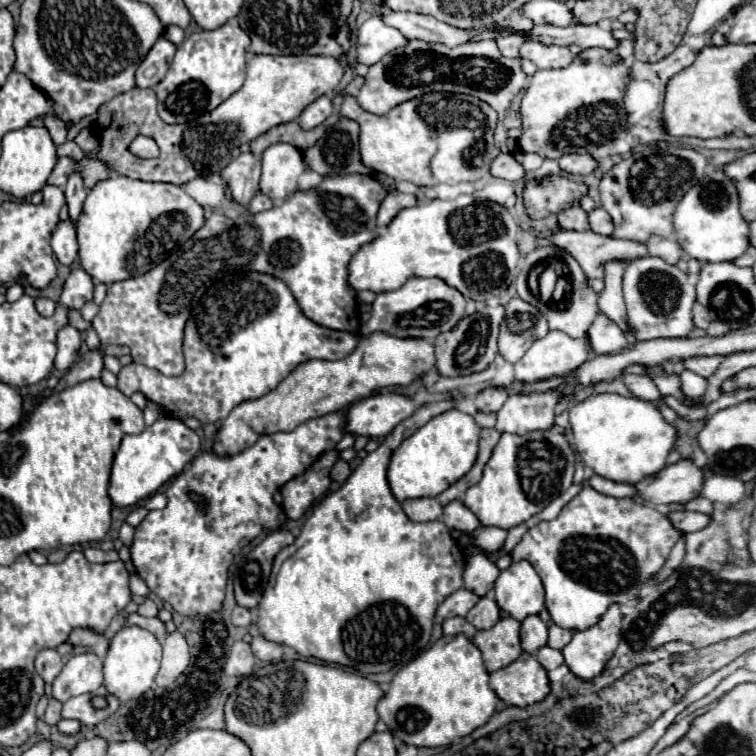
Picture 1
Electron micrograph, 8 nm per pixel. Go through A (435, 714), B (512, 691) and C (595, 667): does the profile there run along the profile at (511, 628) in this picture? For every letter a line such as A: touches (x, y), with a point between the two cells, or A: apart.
A: touches (481, 655)
B: touches (507, 664)
C: apart

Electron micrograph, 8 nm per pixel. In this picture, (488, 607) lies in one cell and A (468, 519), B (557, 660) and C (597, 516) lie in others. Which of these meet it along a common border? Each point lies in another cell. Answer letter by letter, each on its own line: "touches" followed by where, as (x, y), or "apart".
A: apart
B: apart
C: apart

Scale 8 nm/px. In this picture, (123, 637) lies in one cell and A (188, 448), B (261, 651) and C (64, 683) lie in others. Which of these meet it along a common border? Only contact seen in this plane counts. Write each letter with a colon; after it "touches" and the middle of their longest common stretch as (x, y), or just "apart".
A: apart
B: apart
C: touches (102, 671)

